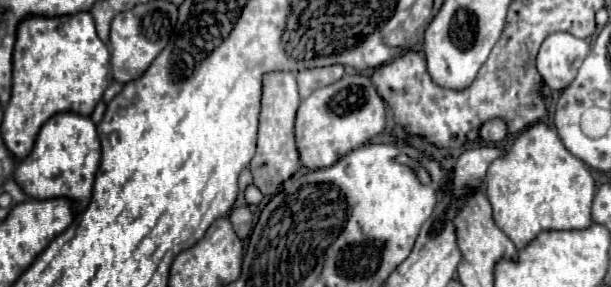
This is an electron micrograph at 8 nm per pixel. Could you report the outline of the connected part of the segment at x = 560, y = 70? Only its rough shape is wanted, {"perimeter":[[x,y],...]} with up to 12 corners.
{"perimeter":[[568,32],[550,34],[536,68],[544,84],[564,90],[590,42]]}

